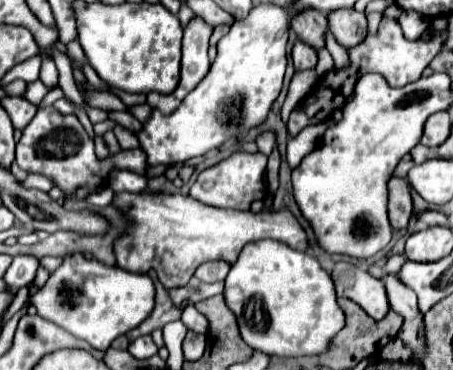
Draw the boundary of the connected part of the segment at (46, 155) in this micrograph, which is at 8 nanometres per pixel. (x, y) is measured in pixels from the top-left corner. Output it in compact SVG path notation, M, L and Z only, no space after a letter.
M54 106L38 108L32 122L24 128L22 138L16 146L16 162L26 172L40 172L40 174L52 176L56 180L56 186L62 188L68 194L68 198L72 198L72 200L84 200L90 192L94 192L98 188L98 184L96 186L90 184L94 180L104 180L104 186L106 186L108 172L116 166L124 168L124 170L138 172L142 176L146 174L146 166L148 166L146 156L140 148L120 150L116 156L110 156L106 160L98 160L94 154L94 142L86 134L86 130L78 122L78 118L74 114L62 116Z

